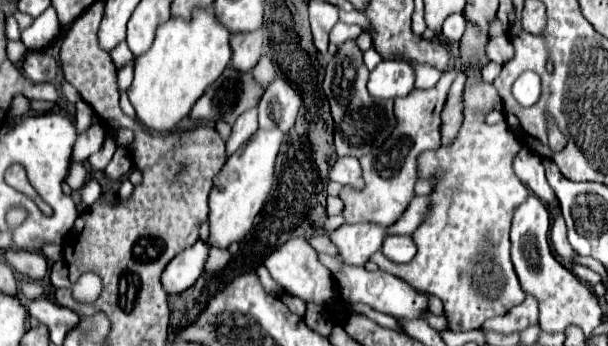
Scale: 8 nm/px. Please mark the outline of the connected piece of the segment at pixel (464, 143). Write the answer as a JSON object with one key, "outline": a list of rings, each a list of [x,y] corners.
{"outline":[[[480,76],[468,78],[464,92],[464,124],[456,140],[450,146],[440,146],[434,152],[422,154],[418,164],[420,176],[428,178],[438,170],[440,182],[434,188],[434,206],[426,222],[422,222],[422,226],[412,234],[414,244],[418,248],[416,256],[408,264],[392,264],[382,252],[370,256],[370,260],[376,262],[380,270],[404,278],[406,282],[410,282],[410,286],[422,292],[438,296],[444,302],[444,312],[450,320],[452,330],[478,330],[486,320],[504,316],[512,306],[522,304],[526,296],[510,262],[510,240],[508,240],[512,210],[518,204],[522,204],[528,196],[528,188],[520,182],[520,178],[514,174],[512,168],[516,154],[522,150],[522,144],[510,132],[510,126],[506,122],[498,122],[494,126],[488,126],[484,122],[484,116],[486,112],[492,110],[494,100],[498,100],[498,92],[494,90],[492,84],[486,84]]]}

